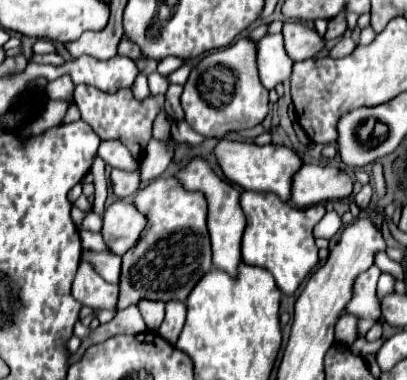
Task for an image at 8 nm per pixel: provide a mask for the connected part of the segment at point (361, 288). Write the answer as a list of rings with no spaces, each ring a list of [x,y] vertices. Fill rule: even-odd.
[[[372,265],[372,269],[360,273],[352,285],[352,301],[346,305],[346,313],[358,319],[356,331],[358,337],[366,337],[366,331],[380,319],[380,307],[376,307],[376,281],[380,277],[380,269]]]

